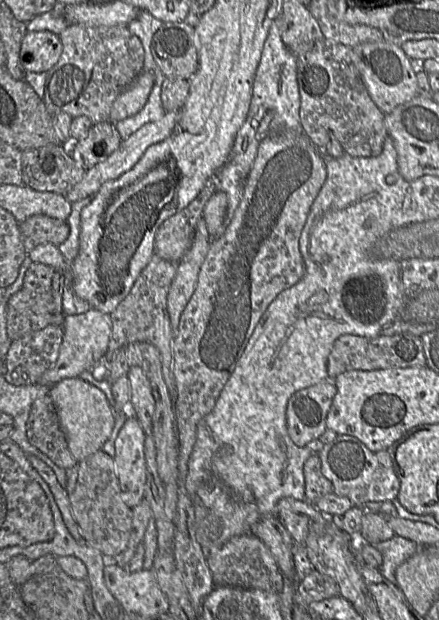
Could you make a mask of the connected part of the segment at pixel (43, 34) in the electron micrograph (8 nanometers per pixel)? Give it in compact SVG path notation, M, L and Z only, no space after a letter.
M28 31L20 48L20 64L25 72L48 72L58 62L63 46L59 35L50 31Z

